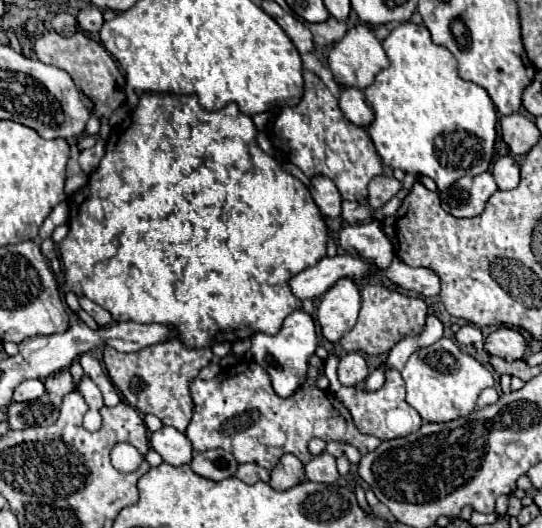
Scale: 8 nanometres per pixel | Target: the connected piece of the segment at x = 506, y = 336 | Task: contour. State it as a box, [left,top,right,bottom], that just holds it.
[483,327,525,361]

